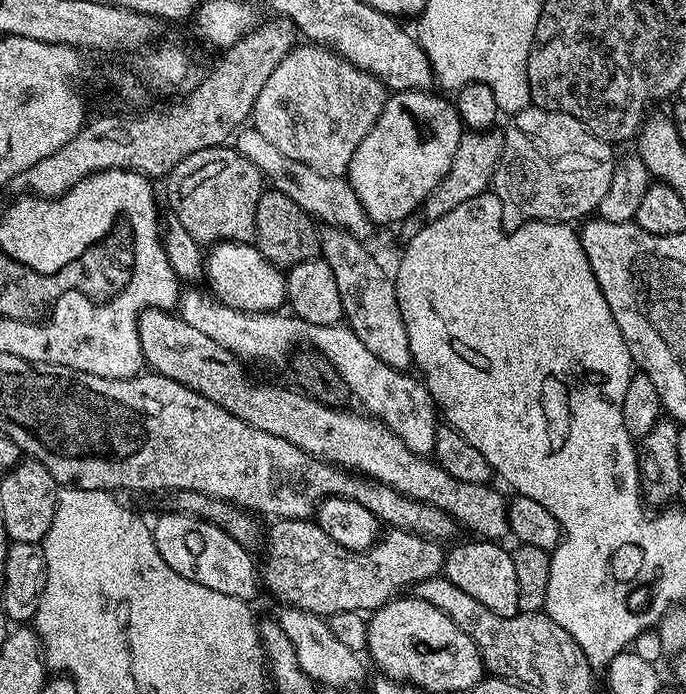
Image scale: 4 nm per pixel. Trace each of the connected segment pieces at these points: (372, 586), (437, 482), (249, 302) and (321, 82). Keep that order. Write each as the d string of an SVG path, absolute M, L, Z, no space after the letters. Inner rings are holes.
M315 519L286 520L279 526L280 533L269 542L264 561L261 559L258 564L263 591L277 596L281 605L301 608L325 618L343 612L371 614L383 604L389 604L401 594L415 589L416 585L441 575L444 566L446 552L437 541L401 528L389 527L371 548L355 552L346 550L346 546L338 546L338 542L334 542L334 538L330 538Z
M148 308L140 314L138 338L142 346L144 364L155 375L165 376L226 409L231 416L242 418L266 434L275 434L294 442L306 454L326 460L338 468L355 470L380 484L390 486L423 504L434 506L450 514L461 529L469 528L471 535L493 542L509 535L508 500L498 489L488 484L462 482L446 474L435 459L414 454L381 420L359 411L331 408L311 400L295 387L279 388L276 384L259 384L244 373L245 365L238 357L218 346L214 338L189 326L178 314L162 308Z
M217 242L206 252L206 284L221 304L243 312L275 312L286 304L286 276L258 251L255 243Z
M304 42L286 54L266 78L254 102L250 124L266 142L278 146L287 160L308 164L320 176L343 177L358 142L378 122L385 99L381 80L354 67L331 48Z

